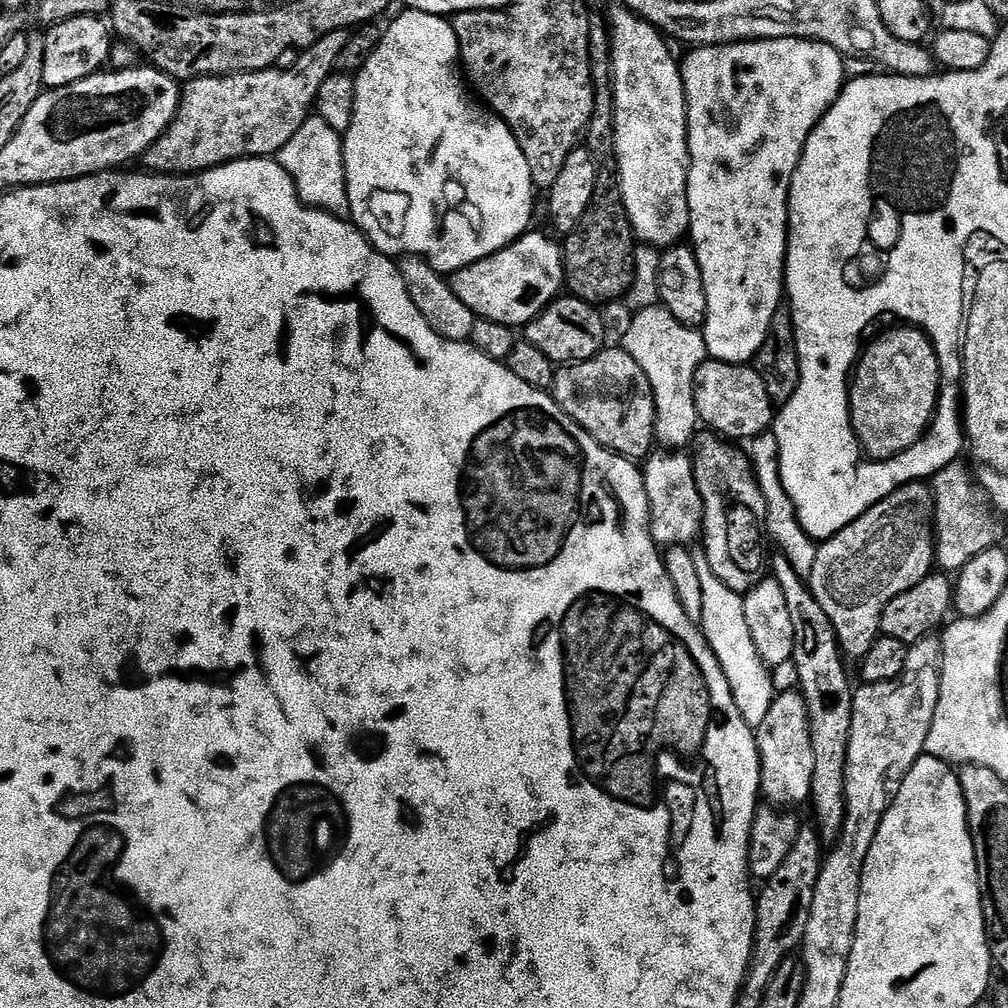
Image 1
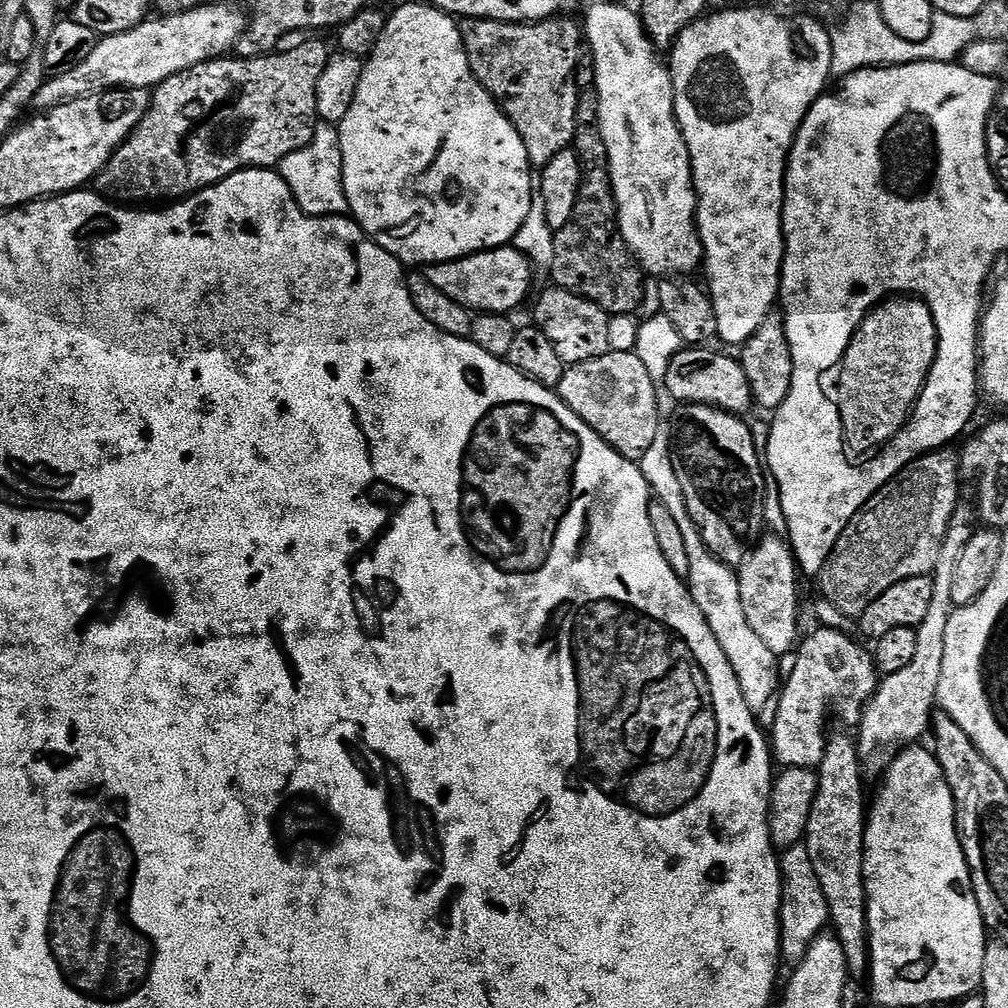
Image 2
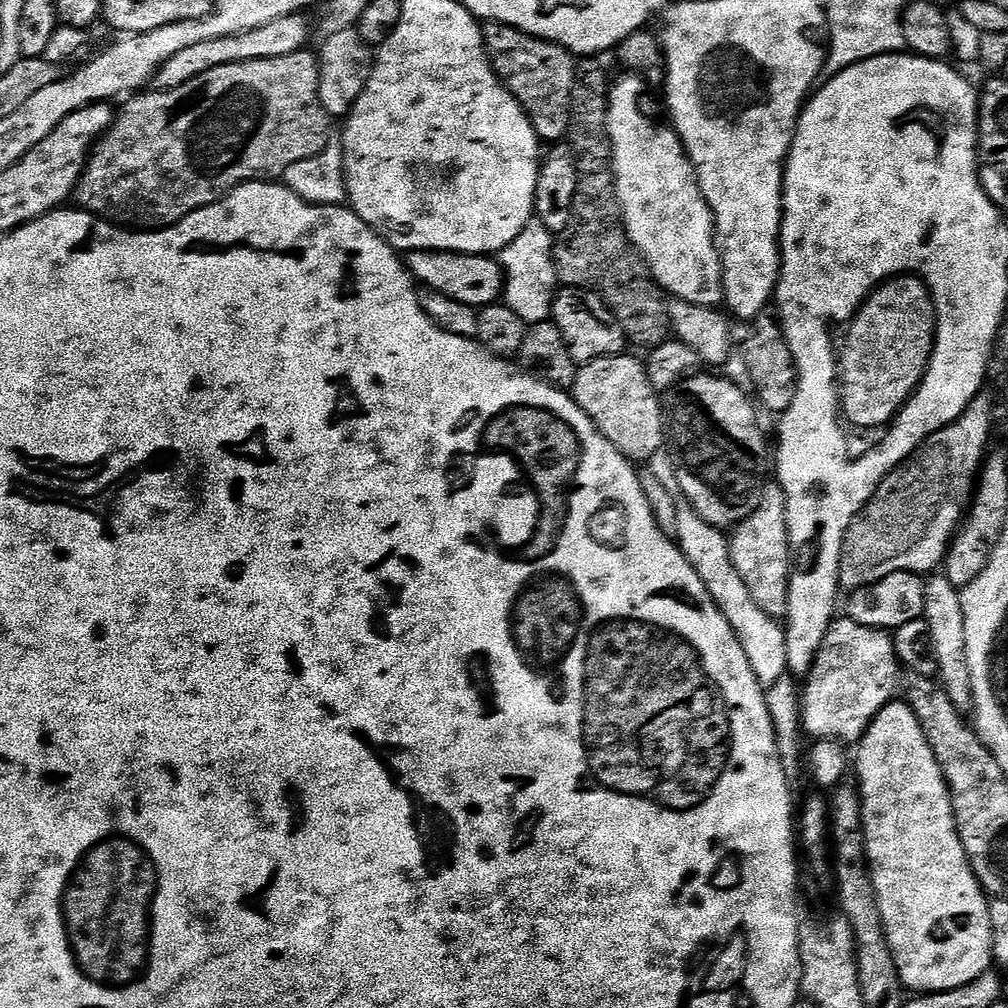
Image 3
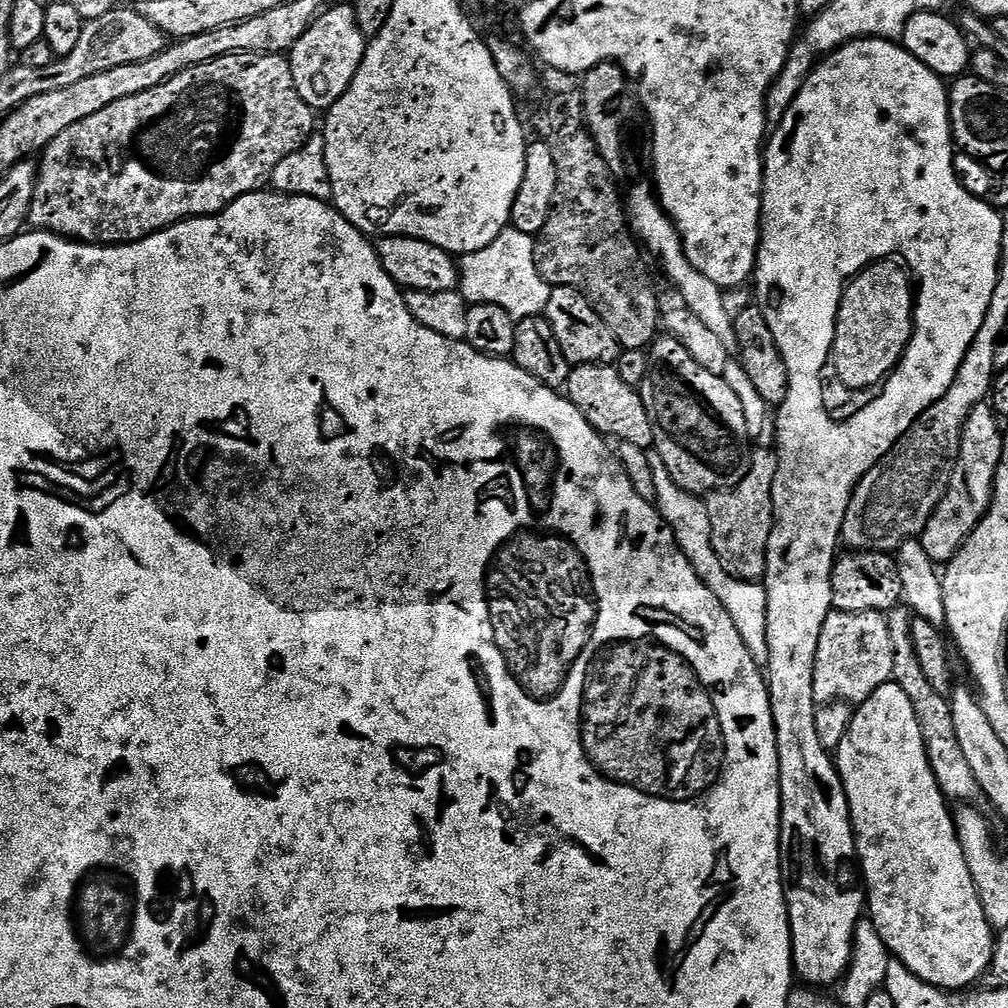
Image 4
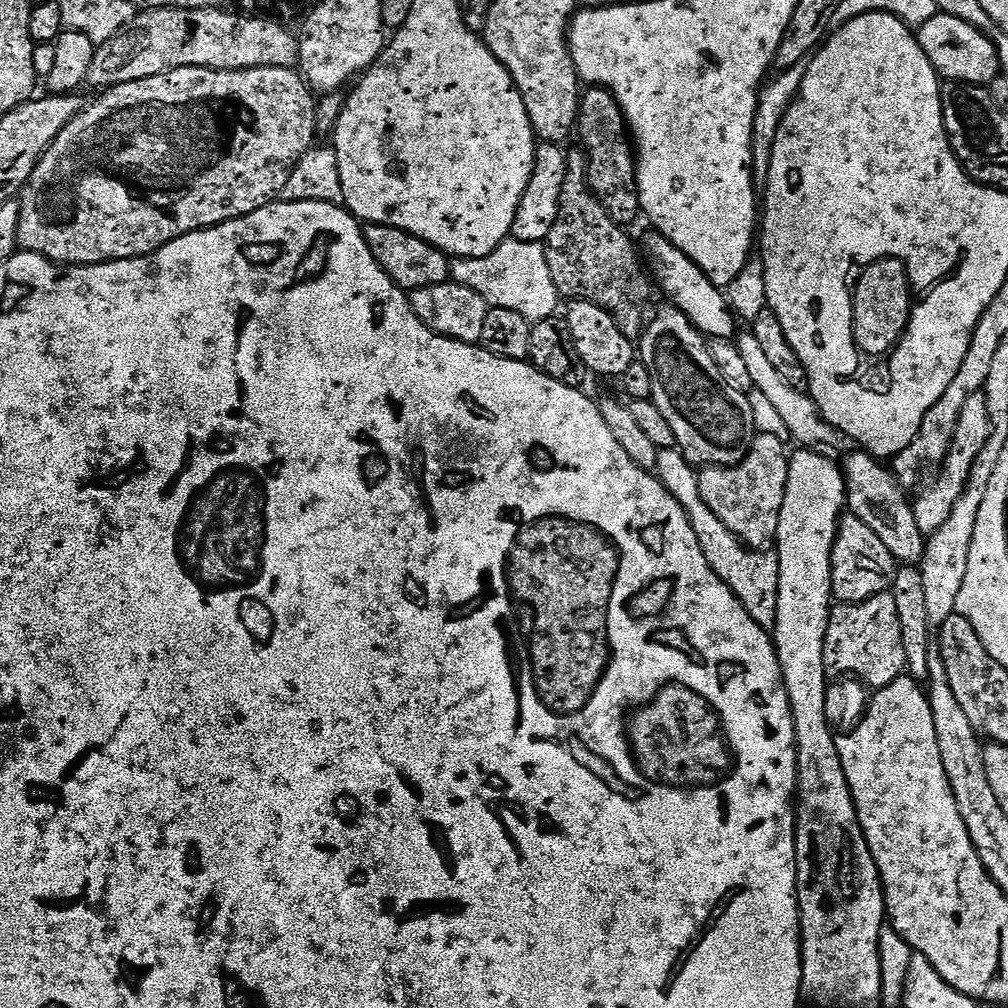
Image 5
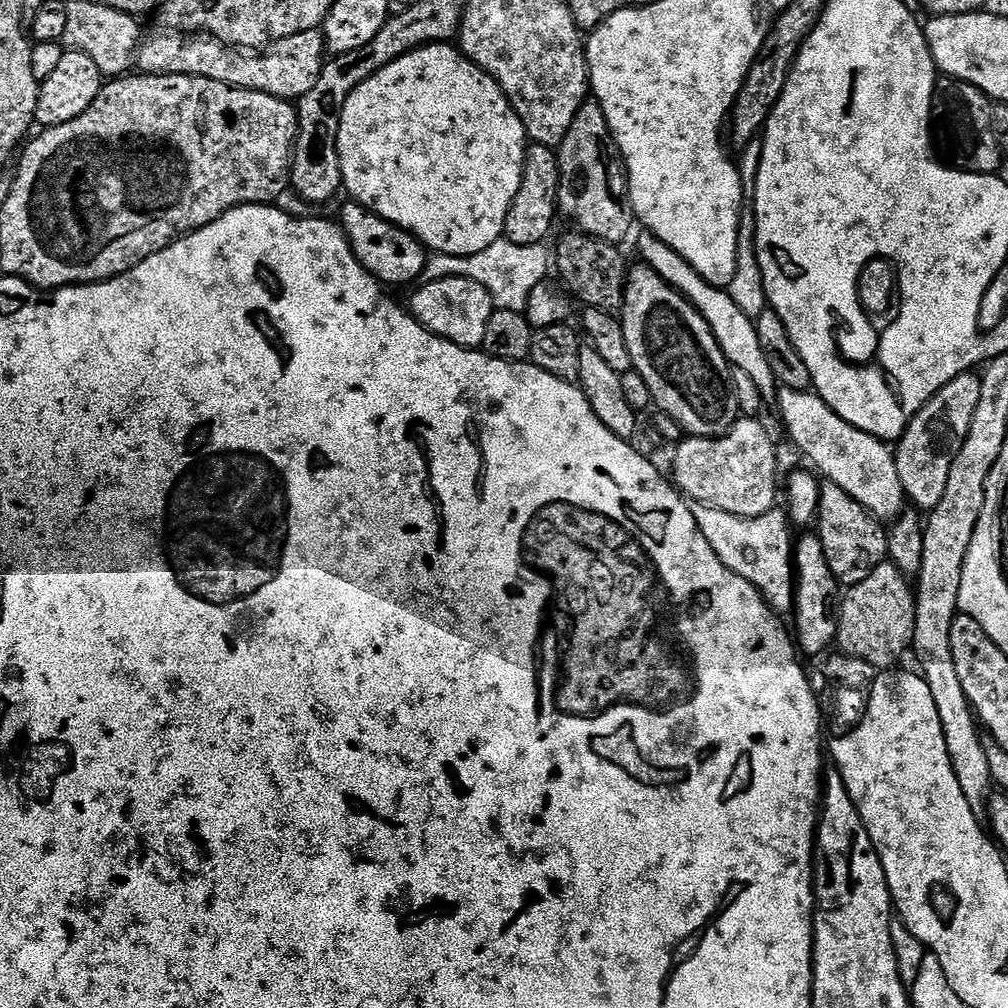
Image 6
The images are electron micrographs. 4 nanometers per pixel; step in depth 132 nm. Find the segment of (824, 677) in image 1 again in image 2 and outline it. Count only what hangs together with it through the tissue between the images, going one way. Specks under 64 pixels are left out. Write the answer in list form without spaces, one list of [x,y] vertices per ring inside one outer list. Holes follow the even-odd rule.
[[[844,732],[837,736],[829,735],[824,757],[818,765],[817,796],[802,839],[809,848],[814,871],[829,906],[831,927],[840,939],[853,977],[867,977],[870,972],[868,899],[864,889],[866,800],[864,804],[864,780],[860,777],[860,767],[862,761],[857,741],[853,737],[851,740]]]

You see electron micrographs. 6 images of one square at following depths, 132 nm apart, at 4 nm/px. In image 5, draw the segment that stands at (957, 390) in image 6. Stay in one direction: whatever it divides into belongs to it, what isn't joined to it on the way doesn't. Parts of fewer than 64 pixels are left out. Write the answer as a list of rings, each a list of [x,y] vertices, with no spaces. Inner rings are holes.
[[[983,391],[970,395],[958,418],[948,457],[944,459],[943,465],[939,469],[940,477],[920,497],[915,497],[912,506],[914,518],[918,522],[918,530],[922,530],[925,537],[933,536],[942,526],[942,522],[946,522],[946,518],[950,518],[950,514],[954,510],[954,502],[958,502],[958,498],[964,492],[968,474],[974,466],[978,454],[982,454],[982,450],[990,438],[991,429],[990,410],[986,410],[986,398]]]

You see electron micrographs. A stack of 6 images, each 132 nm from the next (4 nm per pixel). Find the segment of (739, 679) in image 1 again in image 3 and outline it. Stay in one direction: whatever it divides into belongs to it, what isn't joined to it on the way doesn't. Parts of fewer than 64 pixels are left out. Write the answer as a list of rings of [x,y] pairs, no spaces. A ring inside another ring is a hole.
[[[687,502],[678,507],[676,532],[681,540],[678,544],[680,551],[684,553],[690,566],[694,566],[698,578],[702,578],[706,590],[711,594],[712,601],[720,607],[726,622],[730,622],[734,634],[740,639],[742,650],[746,650],[746,658],[758,678],[760,687],[767,690],[788,672],[781,621],[766,614],[766,610],[762,610],[758,602],[752,600],[750,590],[746,590],[746,582],[742,582],[742,578],[734,570],[725,533],[706,523]]]

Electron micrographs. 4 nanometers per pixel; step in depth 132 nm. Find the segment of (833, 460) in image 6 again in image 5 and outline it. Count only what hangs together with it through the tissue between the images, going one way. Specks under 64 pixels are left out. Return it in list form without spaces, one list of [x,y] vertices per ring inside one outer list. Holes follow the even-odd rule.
[[[751,330],[741,331],[735,337],[734,343],[743,361],[746,362],[746,370],[750,370],[753,389],[764,395],[765,402],[776,411],[776,416],[784,423],[785,430],[800,443],[797,445],[808,450],[816,450],[821,447],[819,444],[832,444],[838,439],[836,429],[824,419],[820,407],[817,406],[811,395],[807,391],[787,384],[782,378],[782,374],[778,374],[778,370],[774,370],[774,365],[766,359],[762,346],[758,346],[758,338],[754,338]],[[855,450],[844,460],[844,469],[842,475],[844,478],[844,486],[846,489],[846,508],[851,515],[862,518],[862,522],[866,522],[866,526],[870,526],[870,530],[874,530],[874,534],[878,534],[878,538],[882,538],[882,546],[886,546],[886,550],[890,550],[890,554],[904,566],[916,566],[924,559],[924,546],[926,537],[922,530],[918,530],[918,522],[914,518],[914,510],[912,509],[913,501],[907,500],[905,489],[901,488],[900,481],[887,467],[884,468],[879,459],[873,456],[871,452],[863,450]]]

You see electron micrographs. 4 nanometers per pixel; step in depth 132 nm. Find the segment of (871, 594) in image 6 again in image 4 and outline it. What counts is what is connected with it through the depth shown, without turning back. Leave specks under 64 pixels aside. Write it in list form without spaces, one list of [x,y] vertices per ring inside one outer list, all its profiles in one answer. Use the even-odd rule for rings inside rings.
[[[833,610],[822,628],[816,655],[815,690],[821,705],[833,702],[863,702],[874,690],[893,679],[897,641],[892,640],[889,617],[883,612]]]

